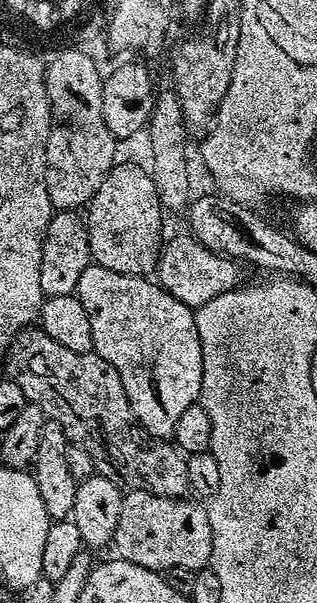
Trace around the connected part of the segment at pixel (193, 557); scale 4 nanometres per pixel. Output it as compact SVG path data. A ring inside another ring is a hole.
M145 491L126 493L121 499L119 524L112 541L117 546L116 557L158 572L171 568L206 569L213 535L209 511L200 501L189 501L188 497L168 498Z

